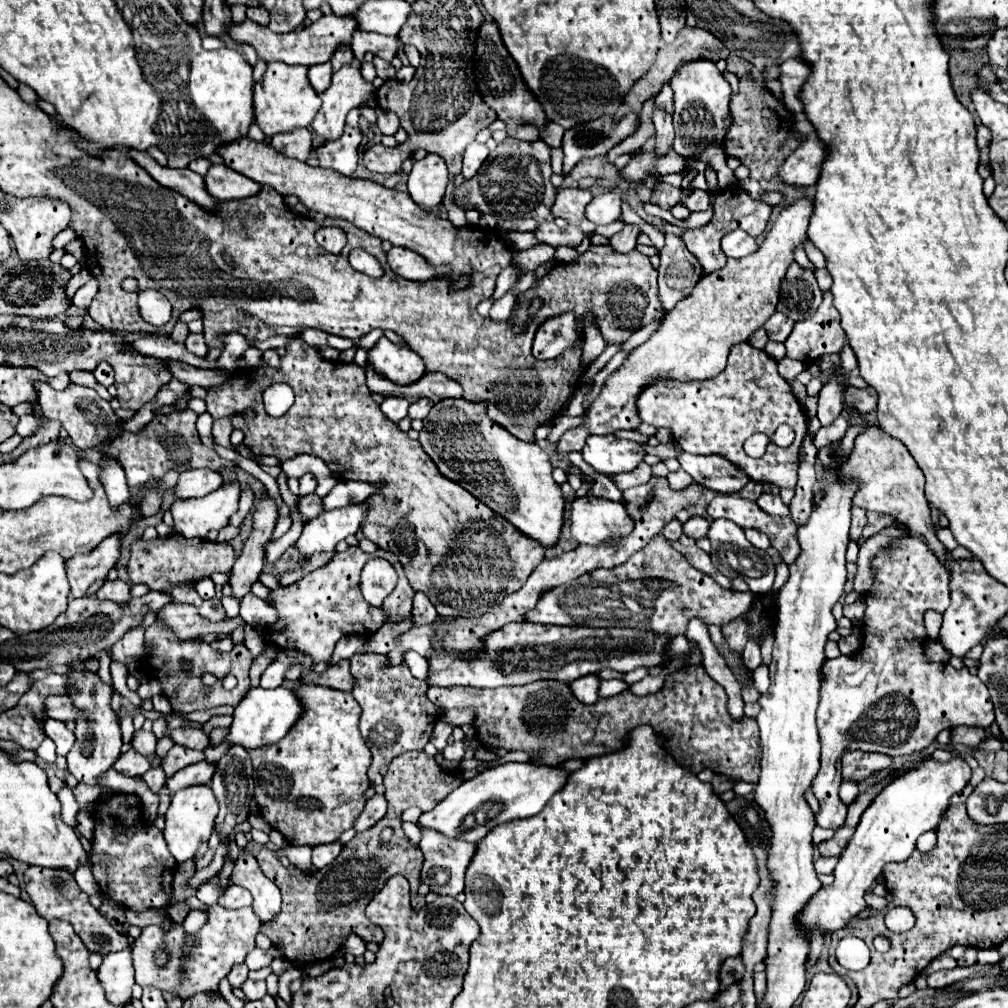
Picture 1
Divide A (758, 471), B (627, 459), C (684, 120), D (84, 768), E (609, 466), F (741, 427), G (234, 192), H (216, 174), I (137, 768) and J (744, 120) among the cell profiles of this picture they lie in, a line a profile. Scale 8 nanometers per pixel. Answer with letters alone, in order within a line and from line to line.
A F
B E
C
D
G H
I
J

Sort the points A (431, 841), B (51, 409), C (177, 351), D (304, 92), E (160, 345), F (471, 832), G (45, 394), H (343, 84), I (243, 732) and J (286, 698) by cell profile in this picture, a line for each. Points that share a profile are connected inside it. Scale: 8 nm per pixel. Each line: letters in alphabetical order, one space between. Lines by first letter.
A
B G
C E
D
F
H
I J

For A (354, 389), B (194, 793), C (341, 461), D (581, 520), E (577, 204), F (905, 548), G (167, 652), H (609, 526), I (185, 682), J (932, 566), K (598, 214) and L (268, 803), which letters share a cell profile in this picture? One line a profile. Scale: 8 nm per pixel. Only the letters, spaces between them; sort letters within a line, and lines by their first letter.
A C
B
D H
E
F J
G I
K
L

